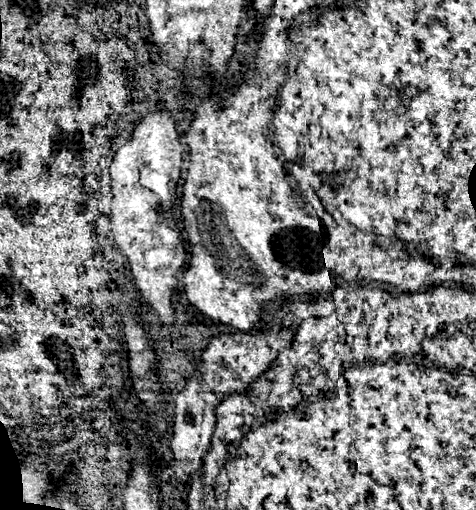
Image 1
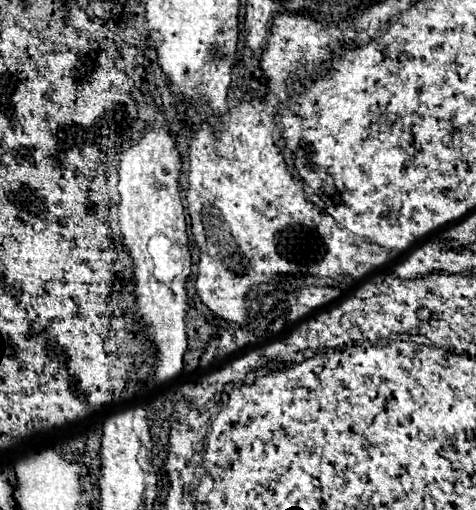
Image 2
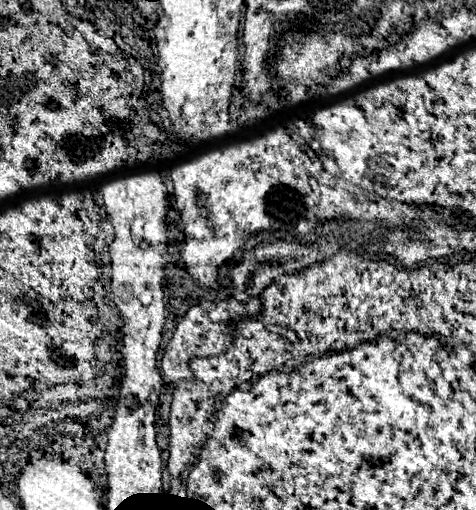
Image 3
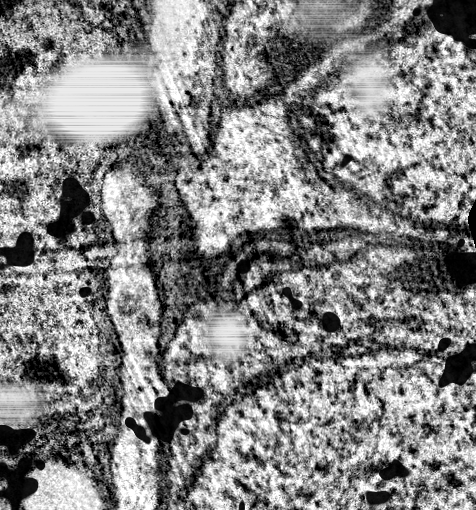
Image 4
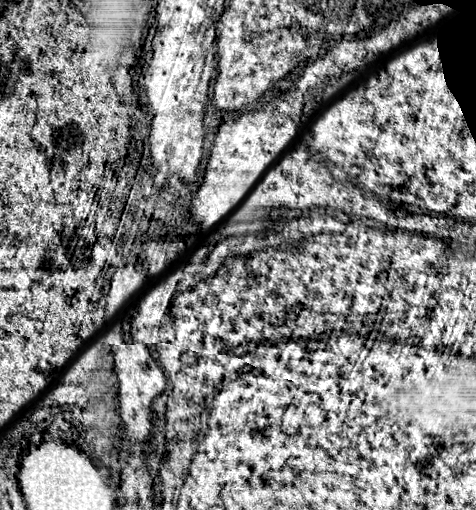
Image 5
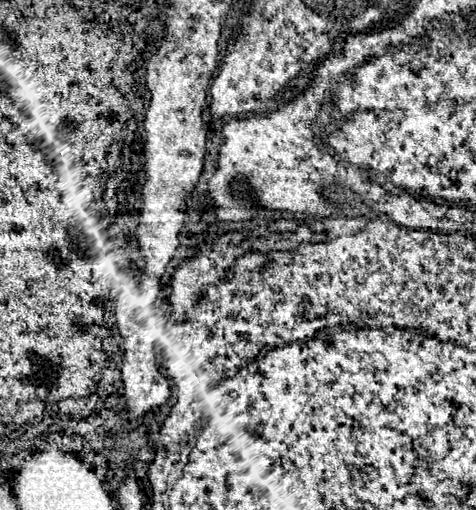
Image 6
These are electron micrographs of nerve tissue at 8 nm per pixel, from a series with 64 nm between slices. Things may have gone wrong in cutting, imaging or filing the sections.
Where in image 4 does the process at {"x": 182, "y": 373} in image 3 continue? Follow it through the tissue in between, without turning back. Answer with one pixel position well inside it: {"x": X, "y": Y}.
{"x": 192, "y": 338}

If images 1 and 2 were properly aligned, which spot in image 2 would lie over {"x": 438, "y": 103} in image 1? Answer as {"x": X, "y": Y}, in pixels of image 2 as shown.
{"x": 444, "y": 127}

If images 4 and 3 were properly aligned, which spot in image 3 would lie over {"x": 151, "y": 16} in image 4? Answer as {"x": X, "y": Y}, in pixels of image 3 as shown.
{"x": 164, "y": 42}

